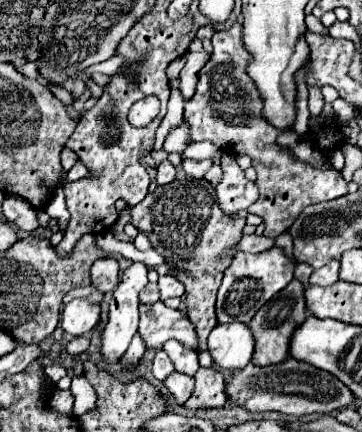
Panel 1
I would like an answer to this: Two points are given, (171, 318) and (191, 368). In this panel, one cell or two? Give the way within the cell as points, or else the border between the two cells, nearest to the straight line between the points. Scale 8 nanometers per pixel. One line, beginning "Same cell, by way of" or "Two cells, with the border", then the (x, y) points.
Two cells, with the border (163, 348), (166, 341), (177, 339), (184, 345), (197, 349)

